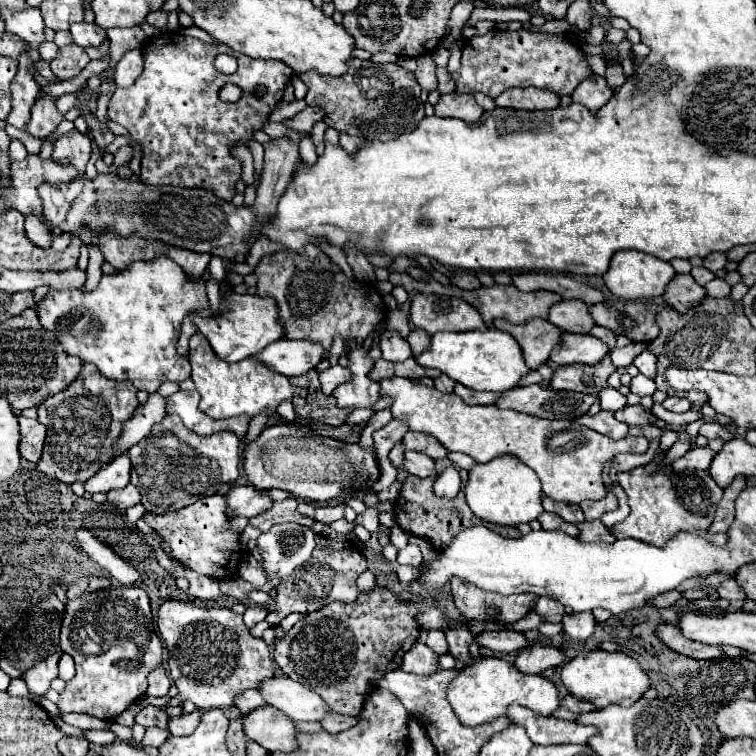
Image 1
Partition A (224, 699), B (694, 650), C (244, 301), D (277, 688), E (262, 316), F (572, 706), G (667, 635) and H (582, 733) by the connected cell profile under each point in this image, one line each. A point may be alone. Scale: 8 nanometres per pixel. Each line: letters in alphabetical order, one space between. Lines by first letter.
A
B G
C E
D
F
H

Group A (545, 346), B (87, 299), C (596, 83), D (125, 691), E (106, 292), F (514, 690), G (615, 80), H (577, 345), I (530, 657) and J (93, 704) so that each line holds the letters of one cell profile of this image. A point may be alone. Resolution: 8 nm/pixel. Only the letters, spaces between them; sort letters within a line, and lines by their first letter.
A
B E
C
D J
F
G
H
I

